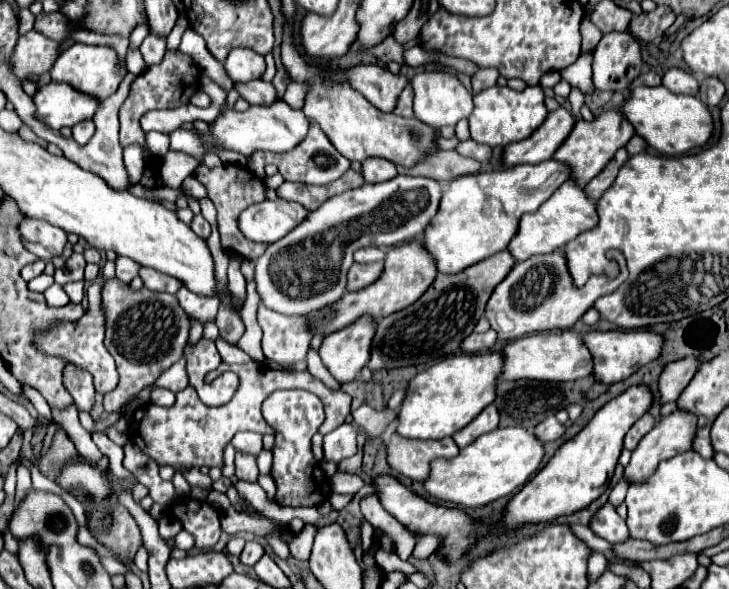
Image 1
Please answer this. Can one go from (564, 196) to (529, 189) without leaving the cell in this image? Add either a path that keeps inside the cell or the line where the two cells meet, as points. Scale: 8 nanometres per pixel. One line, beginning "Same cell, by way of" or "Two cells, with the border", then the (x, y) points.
Two cells, with the border (508, 249), (510, 242), (518, 233), (522, 216), (536, 213), (536, 210), (566, 180), (571, 179)

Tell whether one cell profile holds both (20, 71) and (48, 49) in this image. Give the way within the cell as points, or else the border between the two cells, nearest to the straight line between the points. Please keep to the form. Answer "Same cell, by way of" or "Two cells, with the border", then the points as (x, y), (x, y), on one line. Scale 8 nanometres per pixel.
Same cell, by way of (37, 61)

